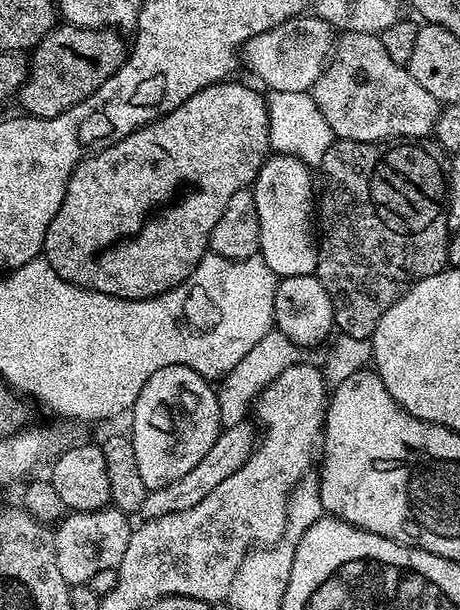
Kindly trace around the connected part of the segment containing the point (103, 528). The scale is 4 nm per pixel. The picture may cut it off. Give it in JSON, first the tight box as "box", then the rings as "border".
{"box":[54,507,132,585],"border":[[[114,507],[89,511],[88,513],[68,512],[58,522],[54,530],[55,554],[57,555],[57,568],[61,571],[61,579],[65,579],[68,585],[86,585],[97,575],[97,571],[106,569],[118,569],[121,559],[125,559],[125,547],[129,547],[132,518],[128,514]]]}

